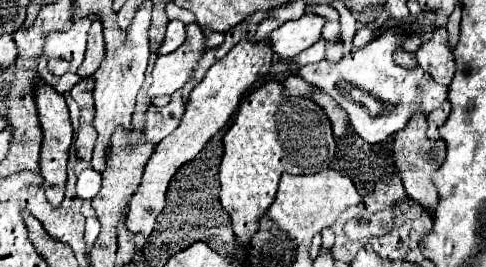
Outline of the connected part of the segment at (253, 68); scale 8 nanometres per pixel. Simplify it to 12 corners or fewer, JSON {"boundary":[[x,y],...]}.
{"boundary":[[241,39],[189,95],[151,155],[125,227],[149,237],[169,175],[225,127],[271,69],[269,41]]}

